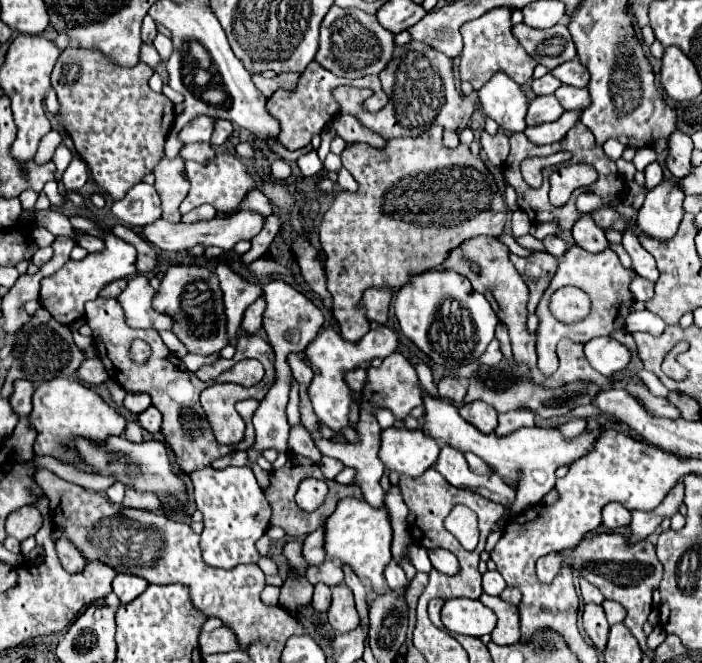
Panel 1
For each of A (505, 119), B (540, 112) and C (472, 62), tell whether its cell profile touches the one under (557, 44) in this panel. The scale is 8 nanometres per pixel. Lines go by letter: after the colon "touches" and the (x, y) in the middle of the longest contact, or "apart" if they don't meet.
A: apart
B: apart
C: touches (523, 46)

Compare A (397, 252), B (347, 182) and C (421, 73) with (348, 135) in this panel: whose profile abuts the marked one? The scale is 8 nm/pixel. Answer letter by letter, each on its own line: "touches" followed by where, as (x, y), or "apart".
A: touches (368, 143)
B: apart
C: touches (364, 124)

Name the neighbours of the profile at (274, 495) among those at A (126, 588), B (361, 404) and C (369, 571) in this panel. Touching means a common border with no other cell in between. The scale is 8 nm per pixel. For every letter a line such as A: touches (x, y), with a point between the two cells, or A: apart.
A: apart
B: touches (358, 488)
C: touches (337, 505)

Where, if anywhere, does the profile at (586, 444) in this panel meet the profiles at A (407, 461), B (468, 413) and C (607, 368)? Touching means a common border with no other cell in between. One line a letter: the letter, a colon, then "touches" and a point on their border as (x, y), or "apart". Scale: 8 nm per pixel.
A: touches (429, 435)
B: touches (471, 424)
C: apart

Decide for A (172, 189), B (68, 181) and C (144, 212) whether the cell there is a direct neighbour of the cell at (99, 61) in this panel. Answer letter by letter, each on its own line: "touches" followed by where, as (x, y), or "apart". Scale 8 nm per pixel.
A: touches (157, 163)
B: touches (81, 157)
C: touches (129, 191)

